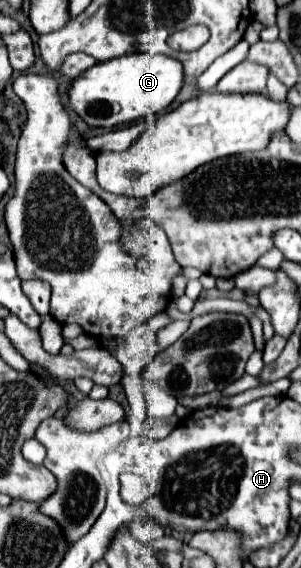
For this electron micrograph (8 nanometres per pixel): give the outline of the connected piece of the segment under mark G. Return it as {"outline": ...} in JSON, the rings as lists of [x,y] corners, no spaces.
{"outline":[[[129,54],[109,62],[99,62],[99,66],[89,68],[75,78],[69,88],[69,102],[89,126],[115,128],[167,110],[179,96],[183,82],[183,64],[175,58],[163,54]]]}

